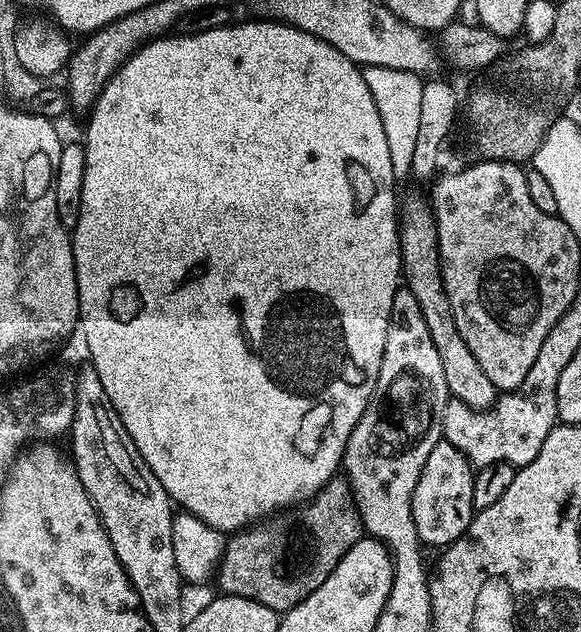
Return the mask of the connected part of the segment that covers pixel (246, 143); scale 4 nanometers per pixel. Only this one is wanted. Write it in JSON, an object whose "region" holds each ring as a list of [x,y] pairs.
{"region":[[[257,21],[261,23],[237,23],[219,29],[207,29],[207,33],[170,34],[158,37],[145,44],[134,55],[129,56],[119,70],[109,78],[100,97],[88,112],[89,128],[85,131],[85,172],[83,173],[83,201],[79,209],[79,221],[71,228],[73,241],[73,268],[77,278],[79,297],[79,335],[85,338],[89,350],[88,362],[98,374],[100,384],[113,404],[123,428],[135,441],[135,449],[147,461],[151,473],[159,477],[159,485],[167,492],[170,500],[182,512],[199,517],[207,525],[222,533],[236,533],[274,513],[284,512],[294,505],[304,504],[314,498],[328,479],[338,474],[345,457],[345,446],[363,413],[379,377],[383,365],[383,345],[387,341],[387,325],[391,317],[391,301],[403,279],[401,269],[401,232],[399,230],[399,195],[393,192],[395,178],[392,173],[391,152],[387,147],[387,136],[383,131],[382,118],[375,109],[374,98],[367,89],[362,68],[353,63],[339,49],[311,37],[311,33],[288,27],[276,21]]]}

